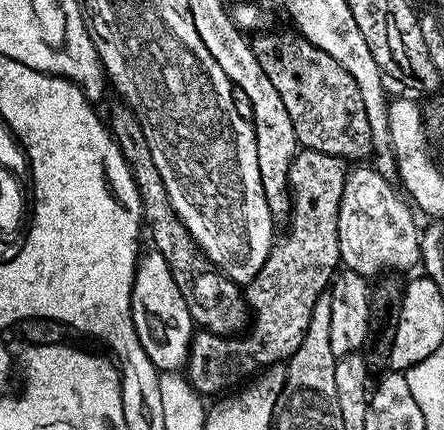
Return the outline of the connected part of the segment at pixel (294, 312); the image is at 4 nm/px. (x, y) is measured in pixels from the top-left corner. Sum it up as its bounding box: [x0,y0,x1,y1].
[184,149,347,396]

